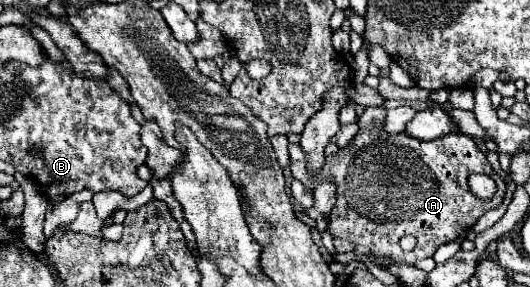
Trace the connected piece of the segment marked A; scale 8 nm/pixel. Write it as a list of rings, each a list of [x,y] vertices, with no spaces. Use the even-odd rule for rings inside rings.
[[[365,108],[357,122],[357,136],[337,154],[327,156],[327,166],[323,166],[323,174],[319,174],[319,182],[331,180],[339,186],[329,232],[335,238],[347,238],[367,246],[377,258],[389,256],[399,264],[415,264],[421,258],[433,256],[441,244],[457,240],[459,234],[465,228],[473,228],[487,210],[497,208],[505,196],[505,182],[491,168],[473,138],[451,132],[423,142],[403,132],[387,134],[383,130],[383,118],[385,108]],[[477,172],[495,180],[495,198],[481,200],[471,194],[467,178]],[[403,236],[417,238],[417,246],[411,252],[401,250],[399,240]]]

